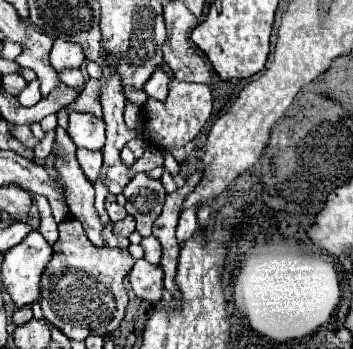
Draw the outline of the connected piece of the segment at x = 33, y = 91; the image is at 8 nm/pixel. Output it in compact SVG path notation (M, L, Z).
M33 80L25 86L25 90L19 94L19 104L21 106L33 106L41 100L41 92L39 92L39 80Z

